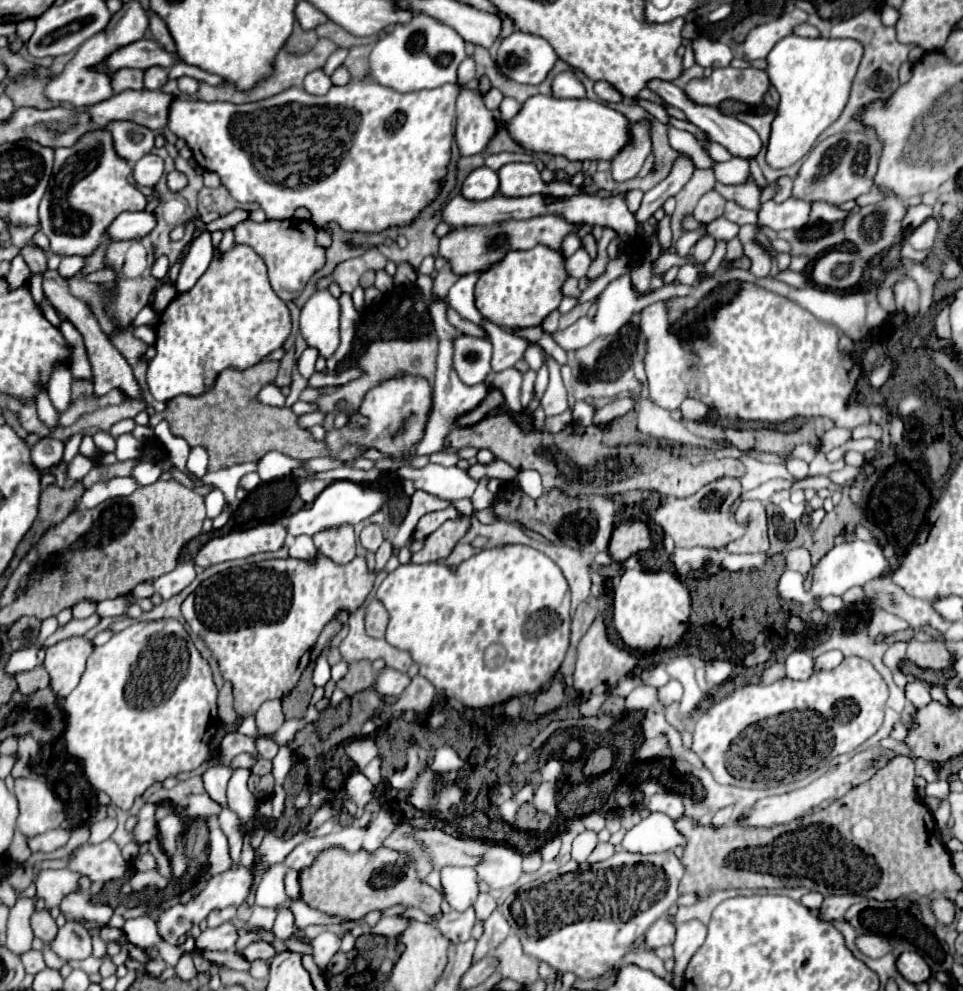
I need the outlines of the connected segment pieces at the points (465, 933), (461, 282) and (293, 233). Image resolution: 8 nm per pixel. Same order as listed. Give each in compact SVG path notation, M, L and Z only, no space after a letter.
M468 909L464 913L460 911L450 911L442 915L436 925L444 937L448 937L452 943L462 943L472 937L472 927L476 923L474 909Z
M472 273L468 277L460 277L454 287L448 293L448 305L452 305L460 317L472 321L474 325L478 325L480 329L484 329L484 321L482 315L478 313L478 309L474 307L474 285L478 281L478 273Z
M284 219L284 221L264 221L264 223L254 223L254 221L244 221L240 225L234 227L234 235L236 235L236 243L246 243L250 245L260 257L264 257L264 261L268 263L268 277L272 281L272 289L276 289L278 297L282 297L284 301L292 301L298 297L298 293L304 289L304 285L310 279L310 261L314 261L310 257L310 251L320 251L322 255L322 247L316 243L316 227L310 221L300 221L300 219Z

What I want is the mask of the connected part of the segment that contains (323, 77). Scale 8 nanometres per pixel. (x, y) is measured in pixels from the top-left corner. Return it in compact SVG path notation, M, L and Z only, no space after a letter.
M314 69L304 79L304 89L312 95L324 95L332 87L332 79L324 73L324 69Z

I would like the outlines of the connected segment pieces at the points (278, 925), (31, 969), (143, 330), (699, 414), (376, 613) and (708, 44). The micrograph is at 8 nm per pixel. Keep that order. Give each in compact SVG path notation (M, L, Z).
M280 909L272 927L272 935L276 941L288 941L290 937L294 937L294 915L290 909Z
M30 949L30 951L22 953L22 955L20 955L20 959L22 959L22 963L24 963L26 973L36 975L36 973L40 973L40 971L44 971L44 969L46 969L46 963L44 963L44 957L42 957L42 951Z
M139 326L134 328L134 336L148 345L154 345L156 342L156 330L150 326Z
M686 397L684 403L682 403L682 413L684 413L684 419L694 419L694 421L702 421L708 417L708 407L706 403L694 399L694 397Z
M370 601L366 609L366 633L370 637L384 637L388 625L388 611L380 601Z
M696 37L692 41L692 49L694 49L694 57L696 63L702 67L728 67L732 61L732 49L720 41L710 41L706 37Z

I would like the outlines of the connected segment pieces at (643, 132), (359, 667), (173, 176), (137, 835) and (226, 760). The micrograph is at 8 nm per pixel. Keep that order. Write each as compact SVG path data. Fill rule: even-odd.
M634 123L632 145L628 145L628 149L622 149L612 161L612 171L610 171L612 179L622 183L636 177L650 151L652 151L652 141L650 141L648 123Z
M354 661L348 665L346 675L336 683L338 689L342 689L348 697L370 689L374 685L374 671L370 661Z
M172 171L172 173L168 173L168 189L170 191L180 191L182 187L186 187L186 183L188 183L188 179L186 179L186 175L184 173L180 173L180 171Z
M146 803L142 807L142 811L138 815L138 827L134 829L134 839L138 843L150 841L150 839L154 839L158 835L158 821L154 817L154 813L156 813L158 807L160 807L158 803Z
M230 733L222 739L222 745L220 745L220 751L222 751L222 763L226 767L230 767L232 759L240 753L252 753L252 755L258 755L256 753L256 745L250 737L246 735L240 735L240 733Z

